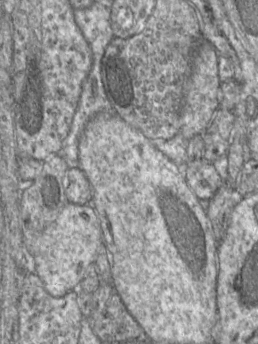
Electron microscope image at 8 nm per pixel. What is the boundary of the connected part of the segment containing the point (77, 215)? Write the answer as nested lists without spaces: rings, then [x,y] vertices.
[[[67,202],[38,238],[33,252],[33,270],[50,295],[62,297],[78,289],[87,267],[95,262],[102,243],[100,221],[92,204]]]

